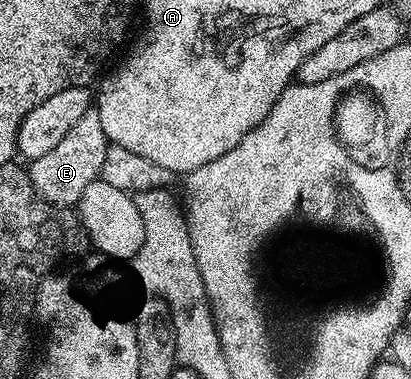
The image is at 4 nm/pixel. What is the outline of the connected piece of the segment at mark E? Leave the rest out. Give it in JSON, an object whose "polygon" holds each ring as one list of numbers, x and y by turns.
{"polygon":[[95,108,88,110,52,151,46,152,46,156,31,159,27,171,33,188,41,198,55,206,75,207,90,183,100,178,109,145,106,132,102,132,102,120,98,120,98,112]]}

